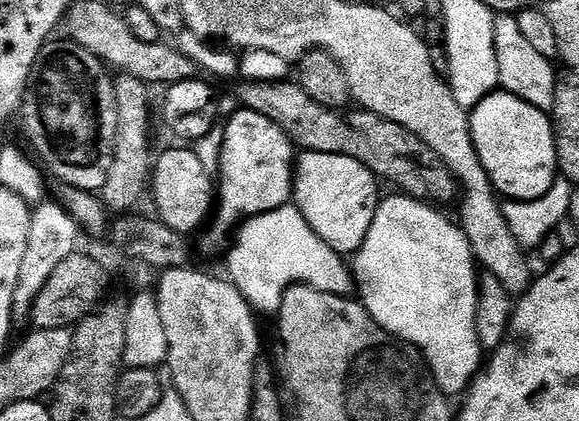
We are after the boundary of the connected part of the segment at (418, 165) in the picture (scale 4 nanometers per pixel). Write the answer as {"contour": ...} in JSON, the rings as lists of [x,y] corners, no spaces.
{"contour":[[[244,82],[240,88],[241,109],[262,114],[262,118],[270,118],[274,126],[278,126],[286,135],[291,138],[293,145],[297,149],[305,152],[317,152],[318,154],[336,154],[345,155],[348,158],[354,158],[355,161],[362,163],[369,168],[373,175],[379,178],[385,184],[393,184],[393,189],[399,190],[403,195],[410,196],[414,200],[423,200],[433,206],[444,206],[457,199],[458,181],[454,173],[410,130],[398,126],[398,122],[390,122],[373,112],[355,110],[337,110],[322,106],[322,102],[314,102],[310,94],[306,94],[304,87],[298,82]]]}

